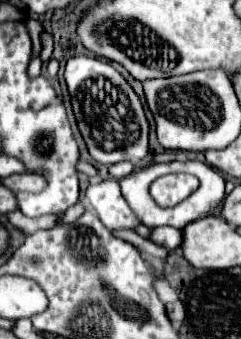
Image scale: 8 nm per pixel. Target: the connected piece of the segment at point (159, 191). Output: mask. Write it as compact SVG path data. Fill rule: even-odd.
M171 173L151 183L151 197L163 207L171 207L187 199L197 187L199 187L197 177L187 173Z

